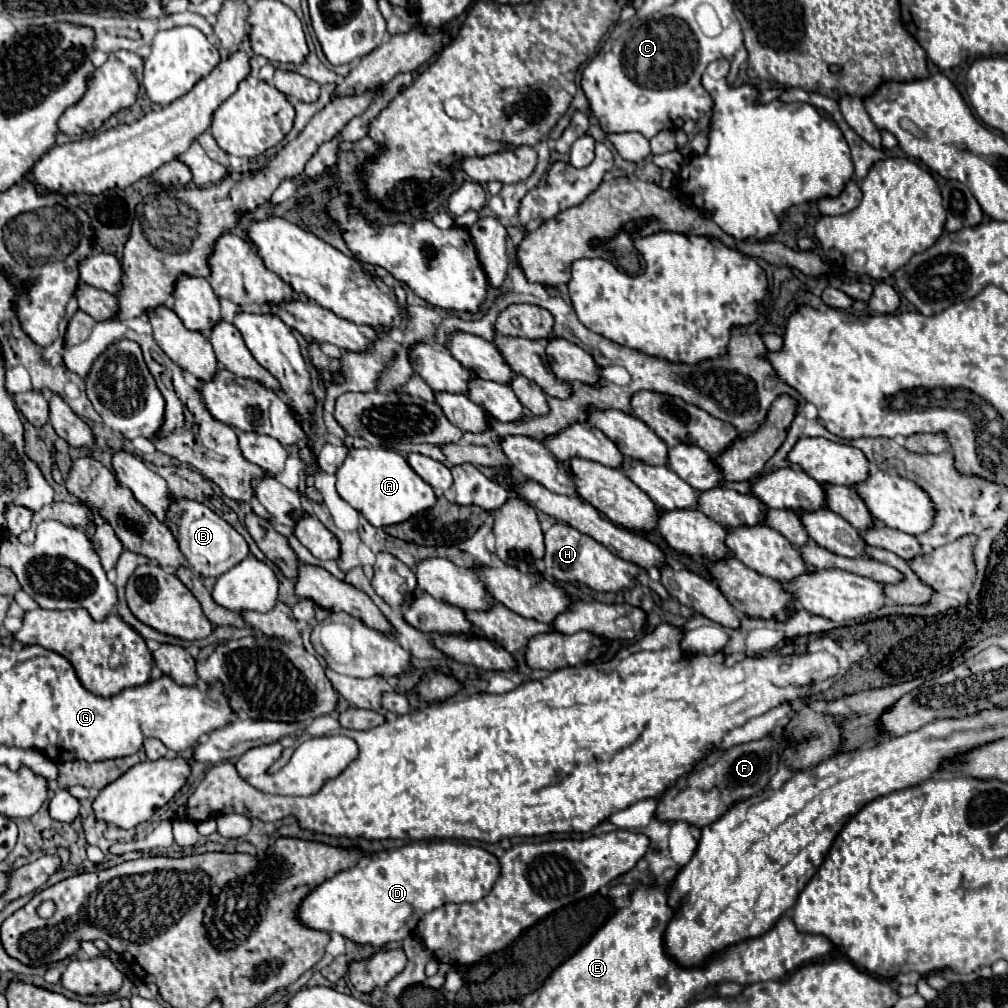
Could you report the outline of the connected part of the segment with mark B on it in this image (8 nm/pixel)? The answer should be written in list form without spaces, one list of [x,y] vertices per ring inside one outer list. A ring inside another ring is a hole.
[[[169,493],[169,499],[171,499],[171,505],[167,507],[167,511],[179,513],[177,519],[169,521],[169,529],[175,537],[175,541],[179,543],[179,549],[185,555],[189,567],[195,569],[199,575],[217,577],[217,575],[229,571],[229,567],[235,567],[237,563],[241,563],[241,559],[245,559],[249,555],[247,541],[227,521],[223,521],[219,515],[215,515],[207,505],[185,499],[185,497],[175,497],[173,493]]]

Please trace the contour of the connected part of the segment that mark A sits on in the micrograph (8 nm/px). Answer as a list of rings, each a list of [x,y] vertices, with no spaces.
[[[351,449],[345,463],[337,471],[337,493],[357,509],[373,527],[403,523],[409,517],[433,507],[435,493],[407,463],[403,455],[391,449]]]

